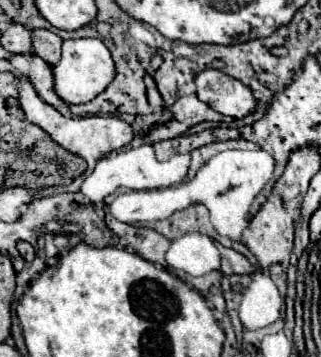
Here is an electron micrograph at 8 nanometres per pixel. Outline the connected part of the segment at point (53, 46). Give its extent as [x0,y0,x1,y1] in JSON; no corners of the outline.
[32,29,62,65]

